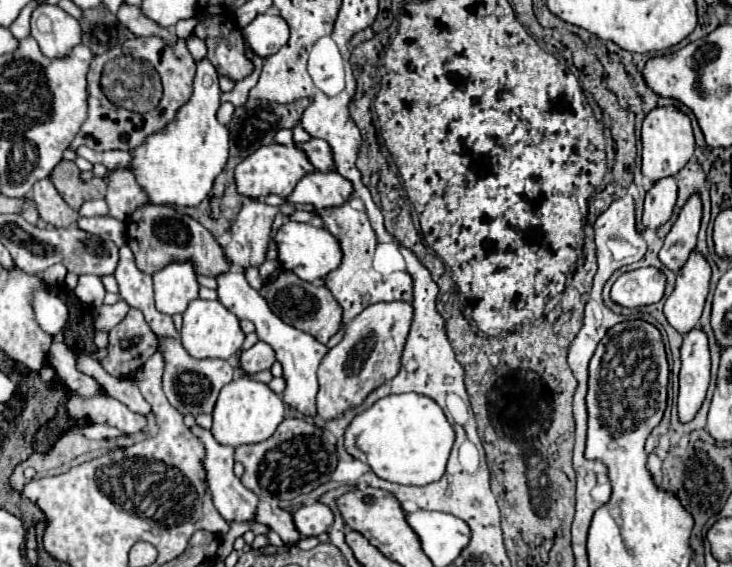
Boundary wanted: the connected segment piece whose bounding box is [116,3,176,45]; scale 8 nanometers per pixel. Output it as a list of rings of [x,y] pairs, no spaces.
[[[122,5],[116,13],[118,21],[128,29],[132,31],[134,35],[140,35],[140,37],[148,37],[148,35],[158,35],[162,37],[168,45],[174,45],[176,43],[176,35],[172,35],[168,29],[160,27],[158,23],[154,23],[152,19],[144,17],[142,11],[138,7],[132,7],[132,5]]]

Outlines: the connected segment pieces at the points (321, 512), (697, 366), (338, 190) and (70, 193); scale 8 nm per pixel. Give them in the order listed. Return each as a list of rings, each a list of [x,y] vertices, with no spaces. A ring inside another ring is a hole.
[[[314,503],[310,507],[300,507],[294,515],[294,525],[302,537],[318,537],[328,531],[330,523],[334,521],[332,511],[324,503]]]
[[[692,329],[686,333],[680,351],[682,369],[678,387],[678,421],[688,423],[702,407],[710,383],[710,353],[706,333],[702,329]]]
[[[312,171],[304,175],[296,189],[288,195],[290,203],[310,203],[316,207],[338,207],[352,193],[350,181],[346,181],[338,171]]]
[[[60,161],[54,171],[50,173],[50,181],[62,195],[62,199],[74,207],[80,209],[84,201],[90,199],[104,199],[106,197],[106,183],[104,179],[94,177],[92,181],[84,183],[80,181],[80,169],[76,167],[74,161]]]

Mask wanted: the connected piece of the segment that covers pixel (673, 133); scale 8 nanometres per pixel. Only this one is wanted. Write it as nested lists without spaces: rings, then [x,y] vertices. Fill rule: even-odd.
[[[658,107],[646,115],[642,123],[642,175],[656,183],[664,177],[674,177],[694,155],[694,135],[690,117],[674,107]]]

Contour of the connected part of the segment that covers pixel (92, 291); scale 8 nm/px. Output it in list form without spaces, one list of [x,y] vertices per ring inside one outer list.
[[[82,275],[74,293],[80,301],[84,301],[88,305],[94,305],[94,307],[100,307],[102,301],[104,301],[104,295],[106,295],[106,291],[102,287],[102,281],[94,275]]]

